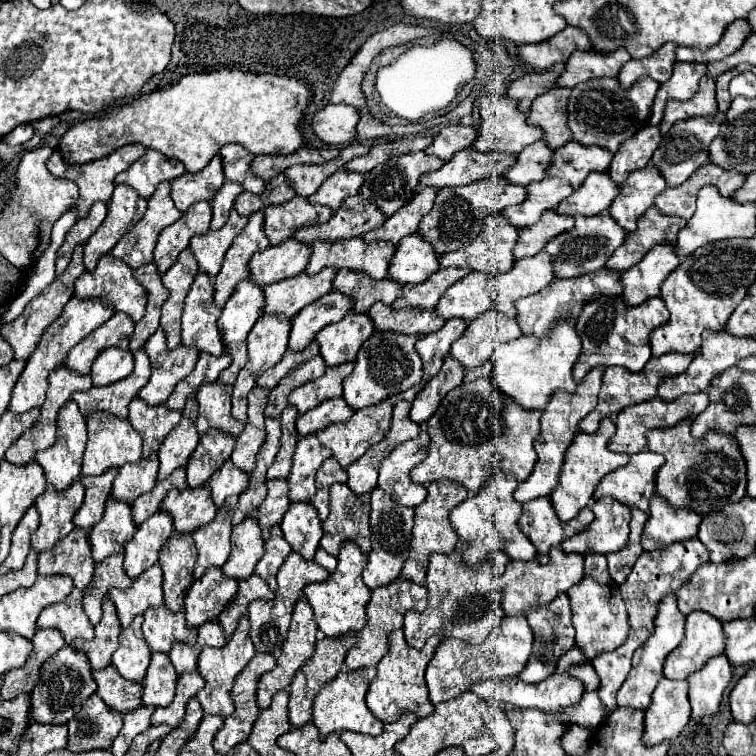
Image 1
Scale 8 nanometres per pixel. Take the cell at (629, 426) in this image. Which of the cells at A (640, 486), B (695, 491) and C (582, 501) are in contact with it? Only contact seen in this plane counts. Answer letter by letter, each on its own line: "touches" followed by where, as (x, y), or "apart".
A: touches (638, 452)
B: touches (646, 440)
C: touches (609, 441)

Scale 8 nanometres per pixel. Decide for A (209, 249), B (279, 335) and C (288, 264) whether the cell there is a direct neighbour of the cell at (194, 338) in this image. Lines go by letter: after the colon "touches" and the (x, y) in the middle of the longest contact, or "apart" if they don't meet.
A: touches (206, 273)
B: apart
C: apart

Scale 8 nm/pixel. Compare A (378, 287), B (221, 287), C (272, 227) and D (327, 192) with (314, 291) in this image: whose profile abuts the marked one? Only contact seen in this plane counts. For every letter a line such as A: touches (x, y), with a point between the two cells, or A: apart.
A: touches (333, 279)
B: apart
C: apart
D: apart

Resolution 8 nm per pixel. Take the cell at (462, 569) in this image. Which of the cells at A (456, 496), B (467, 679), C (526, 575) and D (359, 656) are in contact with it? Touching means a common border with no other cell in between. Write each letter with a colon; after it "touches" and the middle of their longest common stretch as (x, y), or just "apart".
A: touches (431, 554)
B: touches (472, 642)
C: touches (500, 590)
D: touches (417, 609)

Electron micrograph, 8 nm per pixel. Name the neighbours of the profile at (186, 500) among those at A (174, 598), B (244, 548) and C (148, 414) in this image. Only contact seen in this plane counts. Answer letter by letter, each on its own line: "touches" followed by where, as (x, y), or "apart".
A: touches (183, 532)
B: apart
C: apart

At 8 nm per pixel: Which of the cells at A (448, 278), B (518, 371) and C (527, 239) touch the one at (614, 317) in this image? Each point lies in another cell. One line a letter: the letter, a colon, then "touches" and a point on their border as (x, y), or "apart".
A: apart
B: touches (579, 353)
C: apart

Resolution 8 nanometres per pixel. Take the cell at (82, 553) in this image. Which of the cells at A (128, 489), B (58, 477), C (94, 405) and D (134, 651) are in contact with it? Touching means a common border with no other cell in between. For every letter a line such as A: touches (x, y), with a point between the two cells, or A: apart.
A: apart
B: apart
C: apart
D: apart

